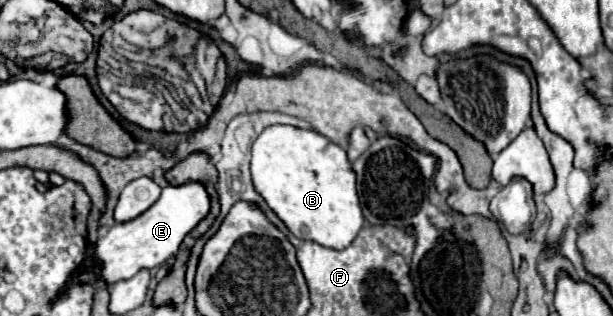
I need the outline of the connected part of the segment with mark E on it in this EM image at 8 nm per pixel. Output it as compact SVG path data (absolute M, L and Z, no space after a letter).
M202 183L164 187L158 203L154 203L150 211L144 211L138 219L132 219L130 223L116 223L104 235L100 235L96 243L90 243L84 263L74 273L74 277L80 273L90 273L92 277L96 277L96 273L100 273L104 283L110 287L118 281L134 277L140 269L160 267L168 257L172 257L178 251L186 233L192 231L202 217L206 217L208 209L210 209L210 199Z

